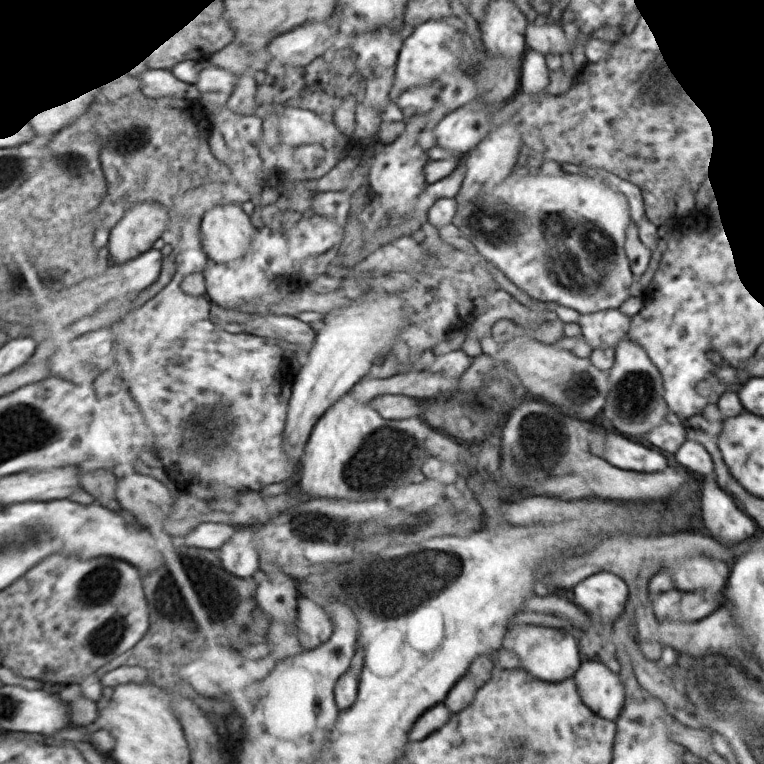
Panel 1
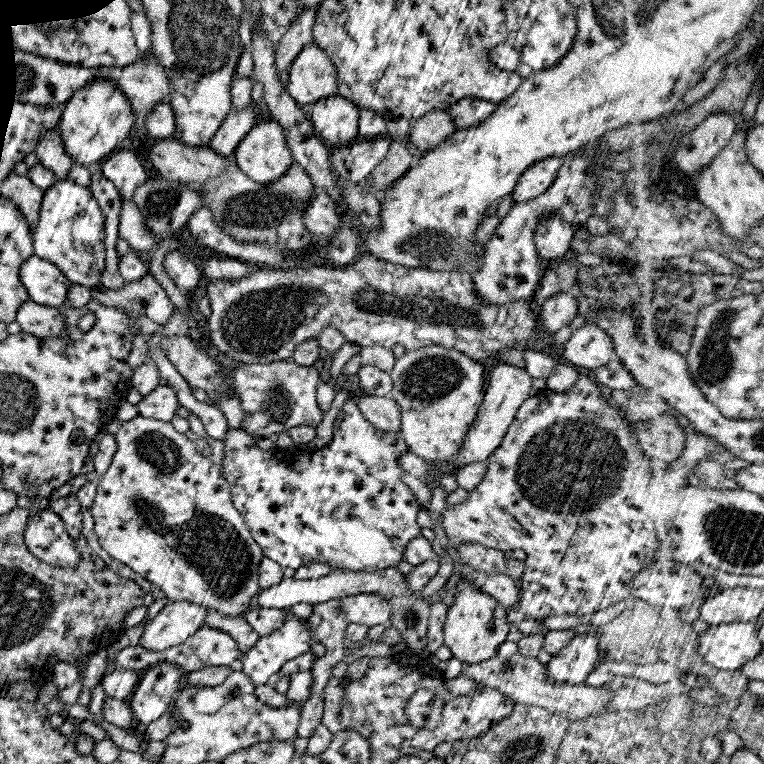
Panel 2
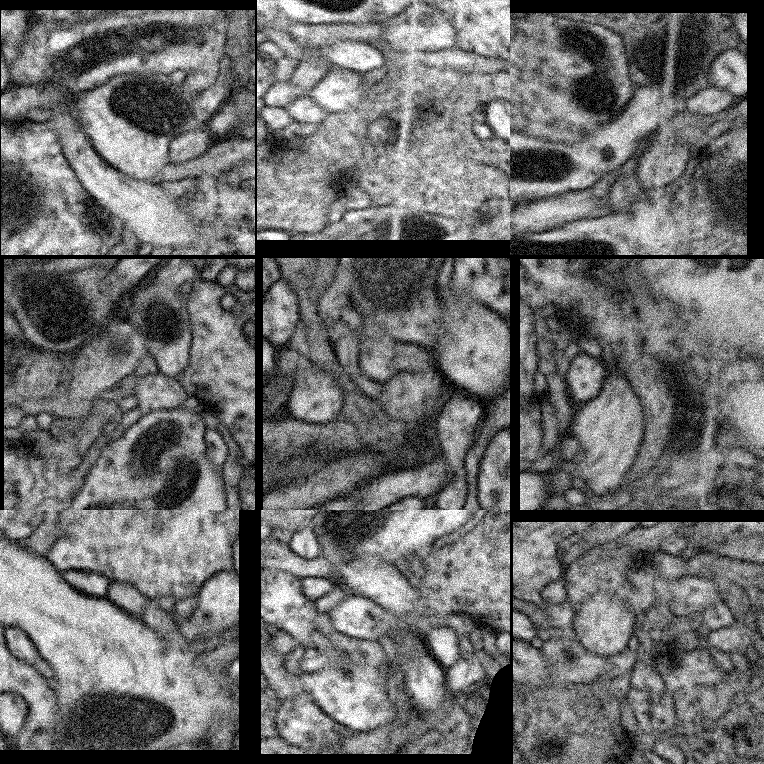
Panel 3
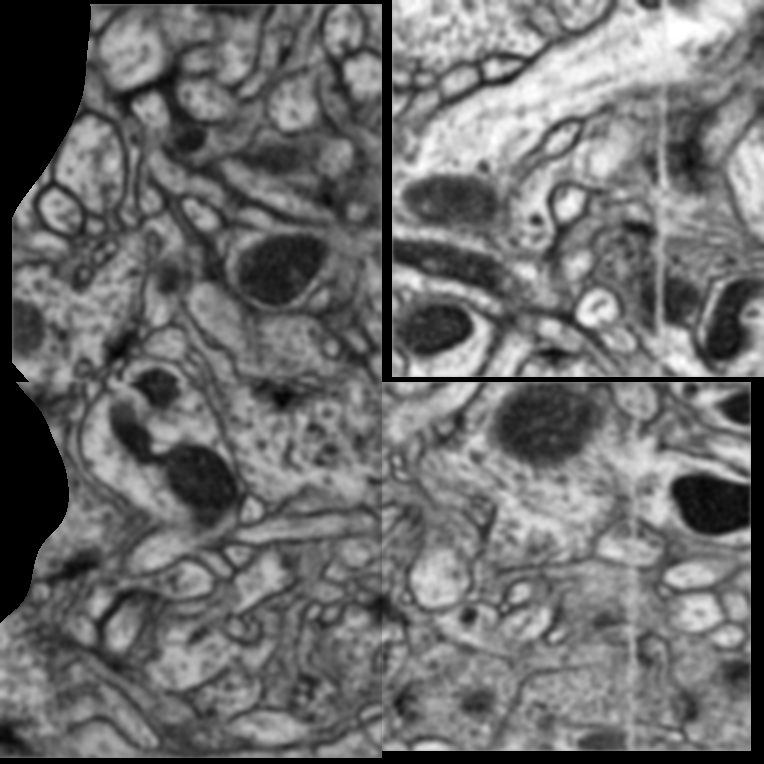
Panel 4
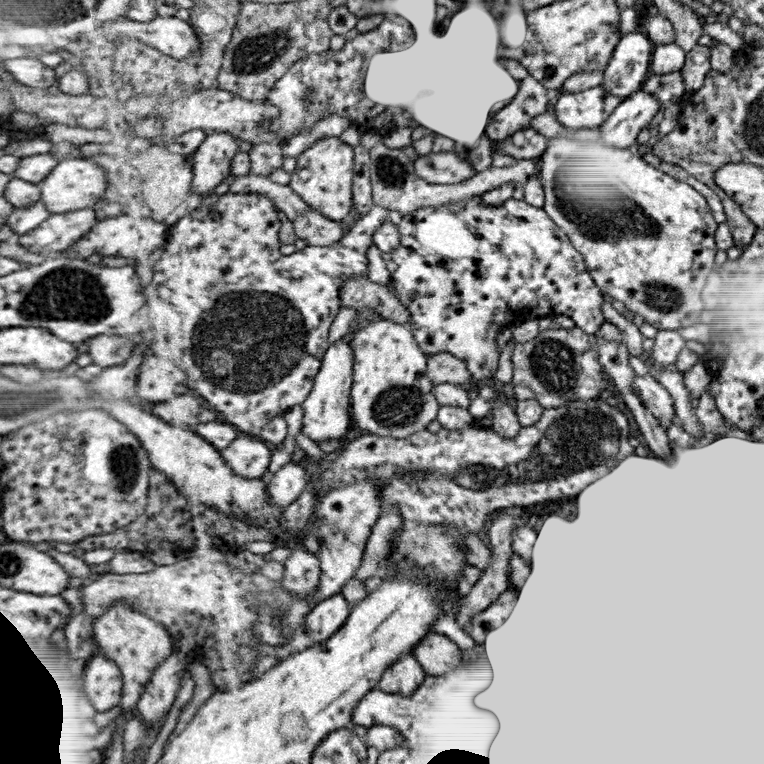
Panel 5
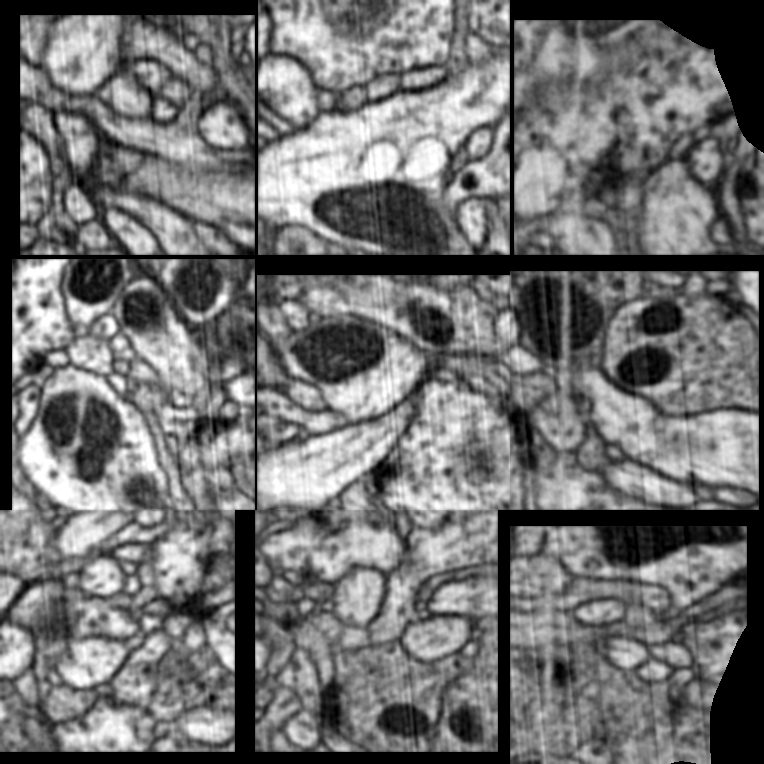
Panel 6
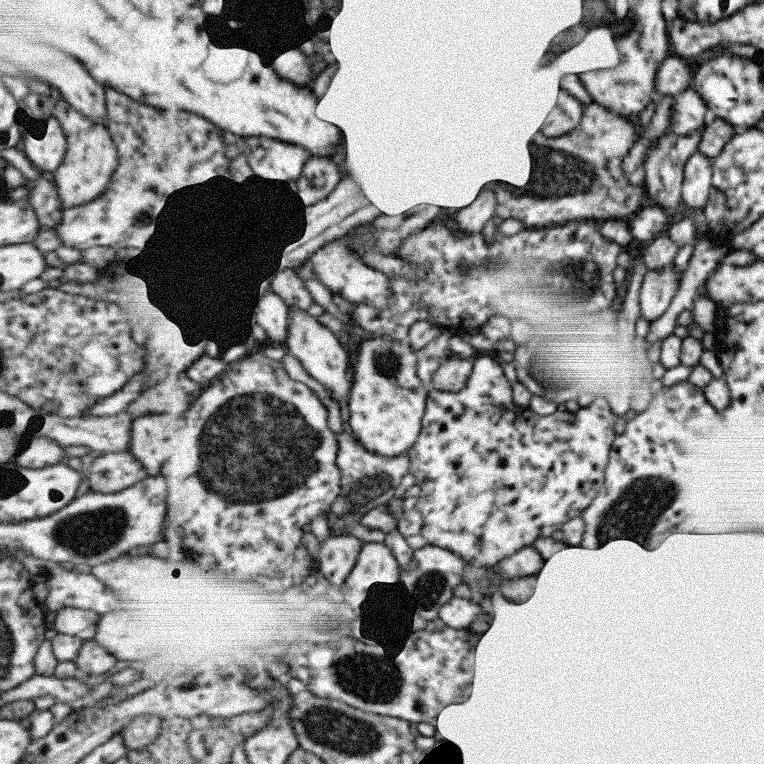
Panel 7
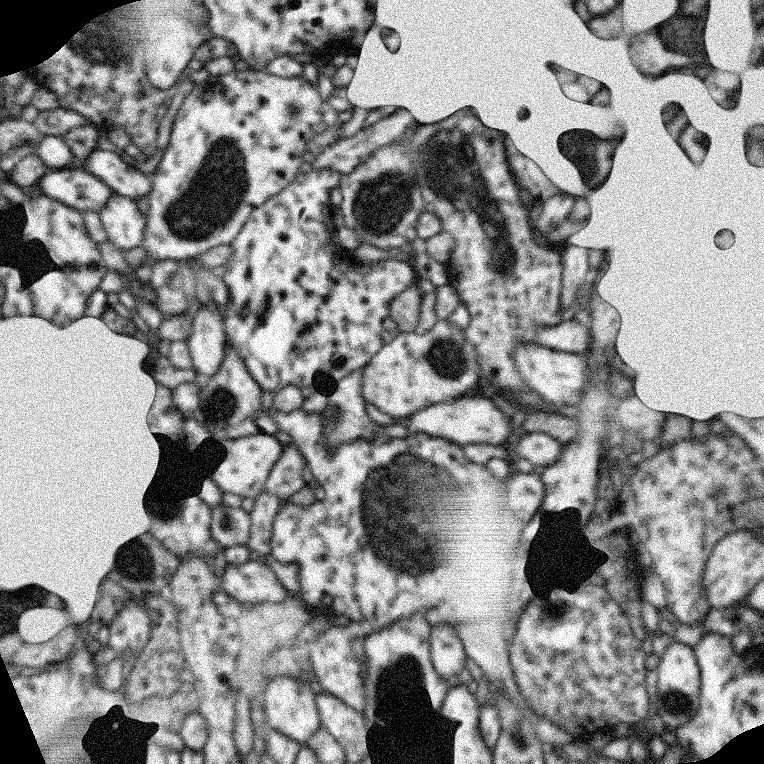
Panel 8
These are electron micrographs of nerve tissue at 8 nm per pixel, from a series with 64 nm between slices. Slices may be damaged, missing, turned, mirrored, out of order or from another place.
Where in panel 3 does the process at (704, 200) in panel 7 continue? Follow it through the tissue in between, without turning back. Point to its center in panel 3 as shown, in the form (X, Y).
(421, 481)

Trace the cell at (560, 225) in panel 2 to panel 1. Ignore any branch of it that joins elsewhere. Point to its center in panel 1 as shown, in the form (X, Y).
(315, 625)

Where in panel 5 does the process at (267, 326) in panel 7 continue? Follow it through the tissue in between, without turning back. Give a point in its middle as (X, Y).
(287, 484)

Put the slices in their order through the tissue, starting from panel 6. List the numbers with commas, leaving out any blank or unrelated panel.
6, 1, 3, 4, 2, 5, 8, 7

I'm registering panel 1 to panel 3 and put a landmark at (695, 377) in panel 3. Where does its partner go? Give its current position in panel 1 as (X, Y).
(250, 759)

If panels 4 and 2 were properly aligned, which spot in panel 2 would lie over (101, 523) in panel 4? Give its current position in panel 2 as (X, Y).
(121, 599)

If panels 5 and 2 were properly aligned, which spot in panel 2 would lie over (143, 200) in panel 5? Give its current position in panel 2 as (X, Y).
(656, 620)

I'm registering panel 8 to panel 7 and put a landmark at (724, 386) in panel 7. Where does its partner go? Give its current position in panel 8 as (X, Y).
(294, 59)

